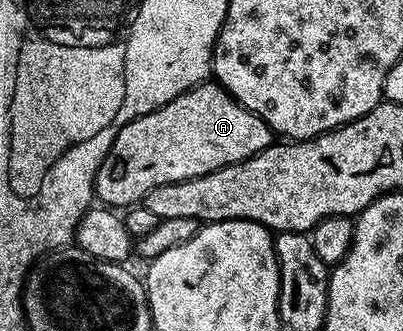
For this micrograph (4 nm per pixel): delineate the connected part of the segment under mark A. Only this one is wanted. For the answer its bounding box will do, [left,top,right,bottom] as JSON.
[94,80,274,208]

